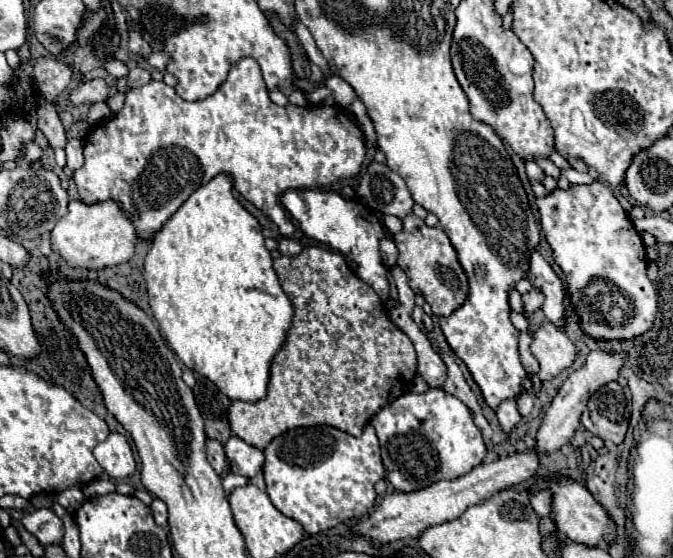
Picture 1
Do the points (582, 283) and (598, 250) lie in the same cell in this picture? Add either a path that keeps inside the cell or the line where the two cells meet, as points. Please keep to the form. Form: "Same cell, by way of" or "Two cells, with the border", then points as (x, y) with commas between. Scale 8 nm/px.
Same cell, by way of (586, 267)

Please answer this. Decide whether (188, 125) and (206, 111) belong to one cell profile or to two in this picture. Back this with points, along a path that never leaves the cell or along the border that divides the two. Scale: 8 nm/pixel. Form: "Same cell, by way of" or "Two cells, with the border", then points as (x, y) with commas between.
Same cell, by way of (196, 115)

